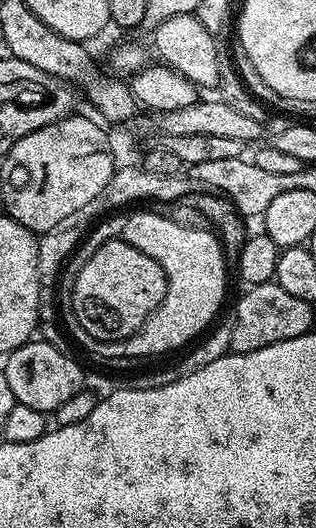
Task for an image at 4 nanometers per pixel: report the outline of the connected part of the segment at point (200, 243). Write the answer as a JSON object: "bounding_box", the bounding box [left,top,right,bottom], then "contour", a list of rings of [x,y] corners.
{"bounding_box":[117,207,227,355],"contour":[[[141,207],[136,211],[120,212],[118,216],[124,224],[119,230],[117,240],[131,243],[131,247],[139,247],[139,251],[143,251],[143,255],[151,255],[151,259],[155,259],[155,263],[159,263],[159,267],[163,267],[163,271],[167,275],[167,295],[163,299],[163,303],[145,320],[144,327],[133,334],[133,338],[136,341],[153,341],[153,329],[157,329],[157,337],[161,337],[161,333],[165,333],[165,345],[161,345],[161,355],[169,355],[175,349],[183,348],[192,337],[199,336],[212,323],[213,316],[220,311],[221,304],[225,301],[227,266],[225,256],[221,253],[221,245],[217,242],[217,236],[214,233],[210,233],[204,227],[188,223],[184,225],[171,223],[171,219],[167,219],[164,212],[152,213],[149,209],[152,208]]]}

